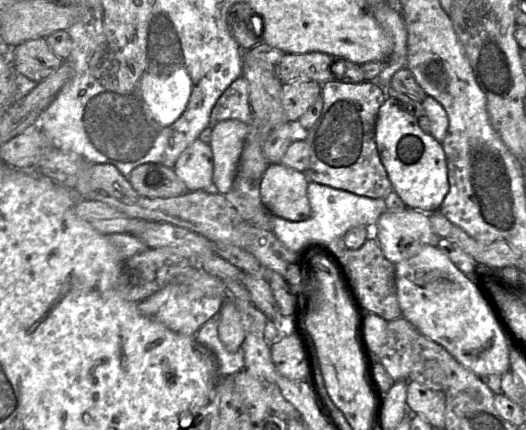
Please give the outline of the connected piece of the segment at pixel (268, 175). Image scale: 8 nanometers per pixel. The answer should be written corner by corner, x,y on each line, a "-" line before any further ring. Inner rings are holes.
282,163
270,164
260,185
262,204
274,216
289,221
304,221
311,215
308,184
305,173

